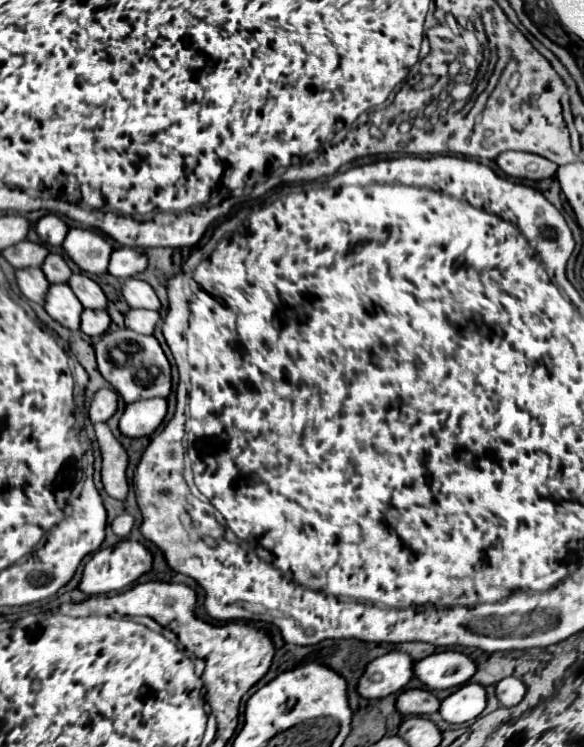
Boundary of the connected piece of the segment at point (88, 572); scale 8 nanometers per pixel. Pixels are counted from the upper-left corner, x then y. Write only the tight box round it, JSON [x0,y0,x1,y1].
[78,540,152,596]

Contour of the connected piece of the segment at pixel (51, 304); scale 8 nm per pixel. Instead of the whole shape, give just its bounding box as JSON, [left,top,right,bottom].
[44,284,84,330]

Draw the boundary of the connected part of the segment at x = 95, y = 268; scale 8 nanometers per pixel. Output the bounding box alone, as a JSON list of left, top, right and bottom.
[62,228,112,274]

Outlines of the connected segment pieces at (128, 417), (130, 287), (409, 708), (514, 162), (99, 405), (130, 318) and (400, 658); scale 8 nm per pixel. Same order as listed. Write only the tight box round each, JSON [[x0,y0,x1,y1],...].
[[118,398,166,438],[122,278,160,310],[396,690,440,716],[496,152,558,180],[88,388,118,424],[124,310,160,334],[358,652,414,698]]

